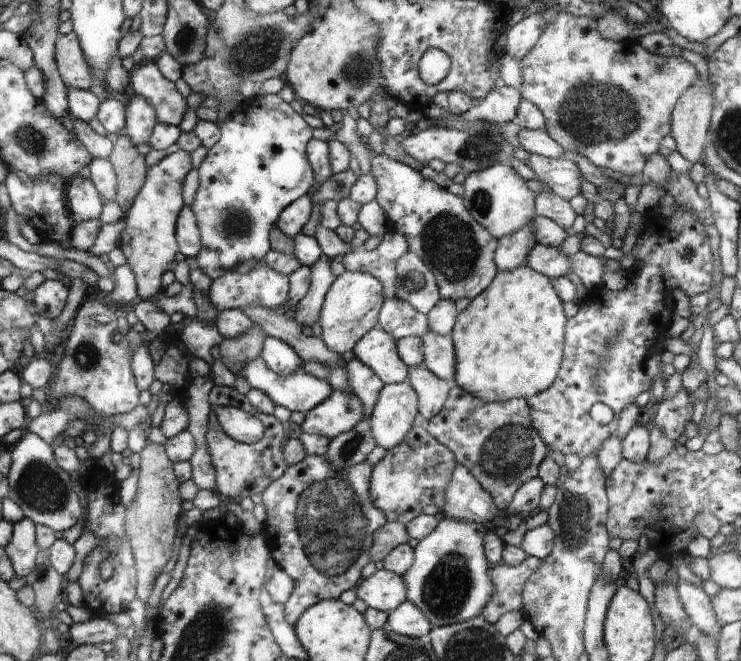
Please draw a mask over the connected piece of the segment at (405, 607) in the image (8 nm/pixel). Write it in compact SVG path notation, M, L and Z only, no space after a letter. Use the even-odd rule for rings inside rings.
M406 600L390 614L388 628L407 638L427 638L432 626L412 602Z

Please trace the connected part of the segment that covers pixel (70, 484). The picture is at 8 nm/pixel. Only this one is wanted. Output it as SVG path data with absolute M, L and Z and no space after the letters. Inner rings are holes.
M26 432L12 447L13 466L10 480L10 499L23 510L25 517L32 518L37 525L45 525L55 532L65 533L74 528L86 516L86 504L79 490L79 482L64 471L55 458L55 447L38 434Z

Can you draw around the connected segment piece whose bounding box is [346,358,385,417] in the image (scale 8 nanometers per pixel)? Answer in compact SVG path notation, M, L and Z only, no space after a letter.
M356 358L347 364L347 376L353 392L362 400L364 414L372 416L380 392L385 388L383 381L368 367Z

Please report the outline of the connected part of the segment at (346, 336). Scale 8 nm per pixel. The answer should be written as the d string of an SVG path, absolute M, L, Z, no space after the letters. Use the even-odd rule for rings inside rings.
M345 271L335 278L328 290L320 314L321 340L331 351L342 356L352 351L355 346L371 331L378 328L379 314L386 301L386 288L374 275L362 272Z

